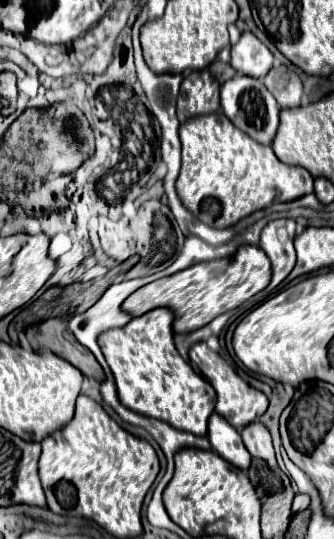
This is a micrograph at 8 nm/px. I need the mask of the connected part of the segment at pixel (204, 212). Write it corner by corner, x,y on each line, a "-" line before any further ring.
222,111
196,115
180,125
182,171
176,191
182,203
210,227
230,227
242,217
276,201
294,201
312,193
312,175
298,165
284,165
270,145
260,145
244,131
238,131

